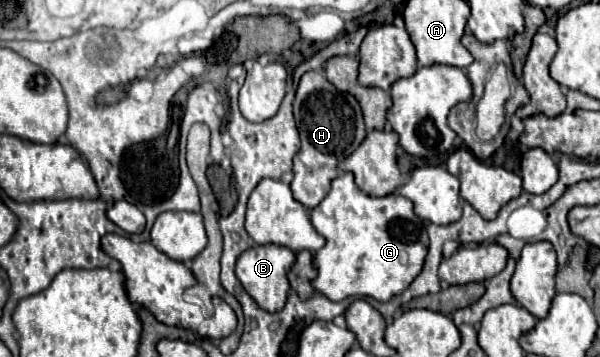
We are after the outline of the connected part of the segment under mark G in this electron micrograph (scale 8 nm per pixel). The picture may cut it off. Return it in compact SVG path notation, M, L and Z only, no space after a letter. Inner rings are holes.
M341 172L327 192L327 196L309 210L309 218L313 228L327 240L323 248L319 248L313 256L313 266L317 268L317 276L313 278L313 288L327 296L329 300L345 300L349 296L371 296L379 302L387 302L393 296L401 294L421 272L425 256L427 256L427 234L423 222L413 212L413 202L397 192L377 198L365 194L353 180L351 172Z

